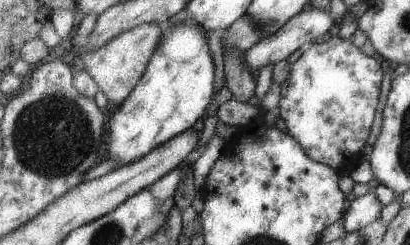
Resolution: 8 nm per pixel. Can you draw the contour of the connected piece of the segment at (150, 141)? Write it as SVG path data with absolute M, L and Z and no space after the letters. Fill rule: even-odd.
M175 16L163 25L161 42L146 68L145 74L139 79L138 86L131 91L130 96L113 112L109 118L109 138L104 150L104 157L109 157L117 163L117 167L134 163L155 147L161 146L177 134L190 129L203 114L215 92L215 64L209 54L209 44L205 30L201 26L189 26L185 22L175 22Z

